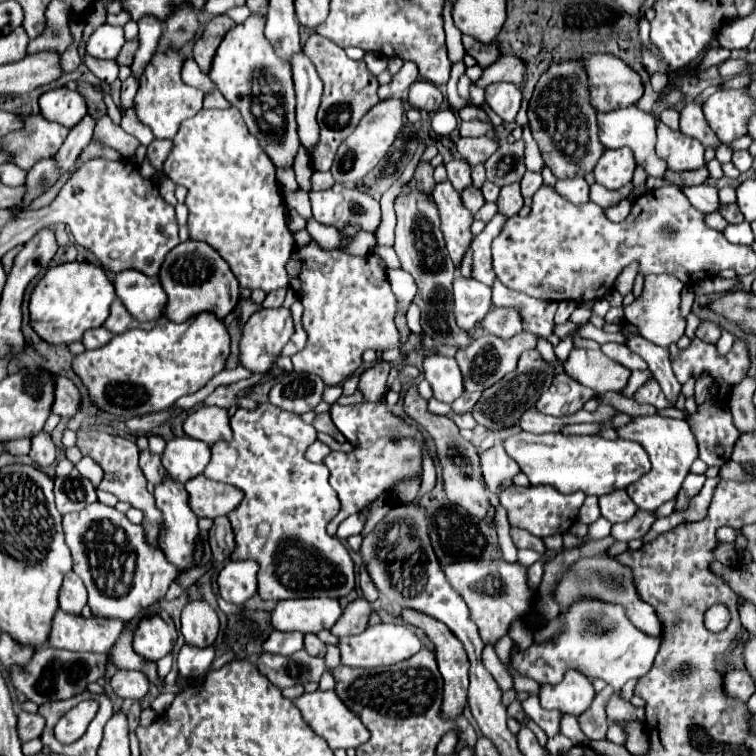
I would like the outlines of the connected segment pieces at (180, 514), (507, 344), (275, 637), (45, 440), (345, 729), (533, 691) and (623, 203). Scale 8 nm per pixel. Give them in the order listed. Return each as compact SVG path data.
M168 474L166 478L156 484L154 488L154 498L156 498L156 506L158 510L164 514L164 528L160 534L160 546L162 552L166 554L166 558L170 562L174 562L174 566L178 566L180 570L192 568L194 560L192 560L192 552L194 552L194 540L198 536L198 516L192 512L190 502L188 502L188 492L184 488L184 484L172 480Z
M520 332L520 334L512 336L510 340L502 340L502 338L488 336L488 334L482 334L482 336L474 338L468 348L458 350L456 356L454 356L456 362L458 362L458 368L460 368L460 372L462 372L464 390L466 390L466 392L476 392L476 390L482 392L482 390L490 388L490 386L496 384L502 376L506 376L508 372L514 372L520 354L526 352L526 350L534 350L534 348L536 348L536 342L538 342L538 336L526 334L526 332Z
M274 630L268 636L268 640L262 644L262 652L288 656L288 654L294 654L294 652L302 650L302 646L304 646L302 640L304 640L304 634L298 634L298 632L278 632L278 630Z
M44 430L40 434L36 434L32 438L32 450L30 450L30 458L34 460L34 466L38 468L46 468L54 462L54 454L56 454L56 448L54 448L54 442L50 438L50 434L46 434Z
M316 690L312 694L304 694L302 698L296 698L294 704L304 714L304 720L308 722L308 726L318 736L322 736L324 740L328 740L328 746L332 750L338 750L338 748L344 748L344 750L356 748L356 746L368 742L368 738L370 738L370 732L366 730L366 726L362 724L362 720L344 706L344 702L334 694L334 690L328 690L328 692Z
M514 674L514 688L516 688L516 692L526 692L530 696L538 696L538 692L540 692L538 682L534 682L530 678L518 678L518 674Z
M620 200L618 204L606 208L604 212L606 212L606 216L608 216L610 220L614 220L614 222L622 222L622 220L626 220L626 216L628 216L628 212L630 212L630 206L632 206L630 200Z

